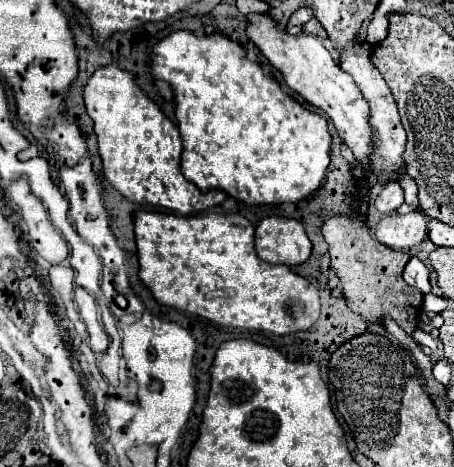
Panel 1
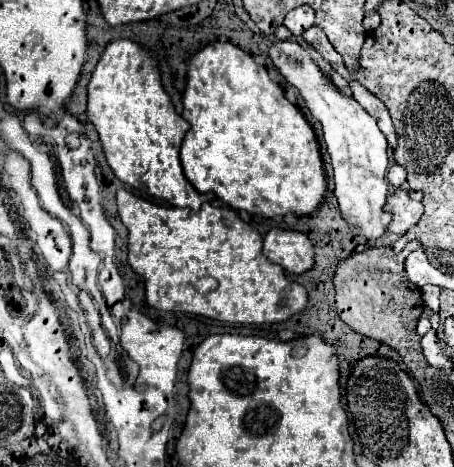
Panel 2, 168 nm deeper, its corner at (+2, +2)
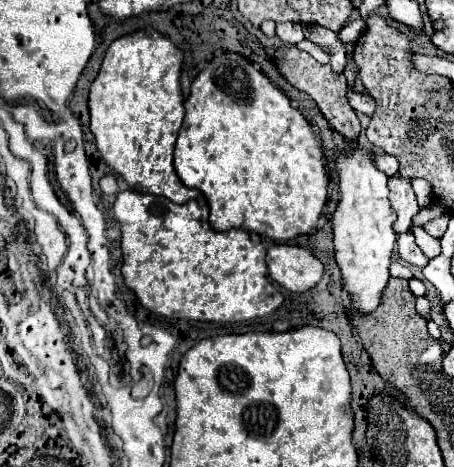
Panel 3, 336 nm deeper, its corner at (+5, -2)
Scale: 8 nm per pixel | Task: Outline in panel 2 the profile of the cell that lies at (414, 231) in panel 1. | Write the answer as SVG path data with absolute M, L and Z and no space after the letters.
M398 188L388 196L388 210L394 216L388 226L388 232L404 236L414 224L418 224L418 220L422 218L424 206L422 202L412 200L404 188Z

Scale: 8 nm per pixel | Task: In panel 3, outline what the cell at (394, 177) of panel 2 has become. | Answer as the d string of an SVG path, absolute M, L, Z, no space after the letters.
M375 154L375 162L377 162L377 168L381 168L389 178L399 176L397 158L393 158L393 156L389 156L389 154Z

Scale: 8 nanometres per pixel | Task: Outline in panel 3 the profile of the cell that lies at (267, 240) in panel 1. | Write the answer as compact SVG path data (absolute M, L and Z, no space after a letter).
M273 244L265 256L269 276L291 292L313 288L323 276L323 264L311 250L295 244Z

